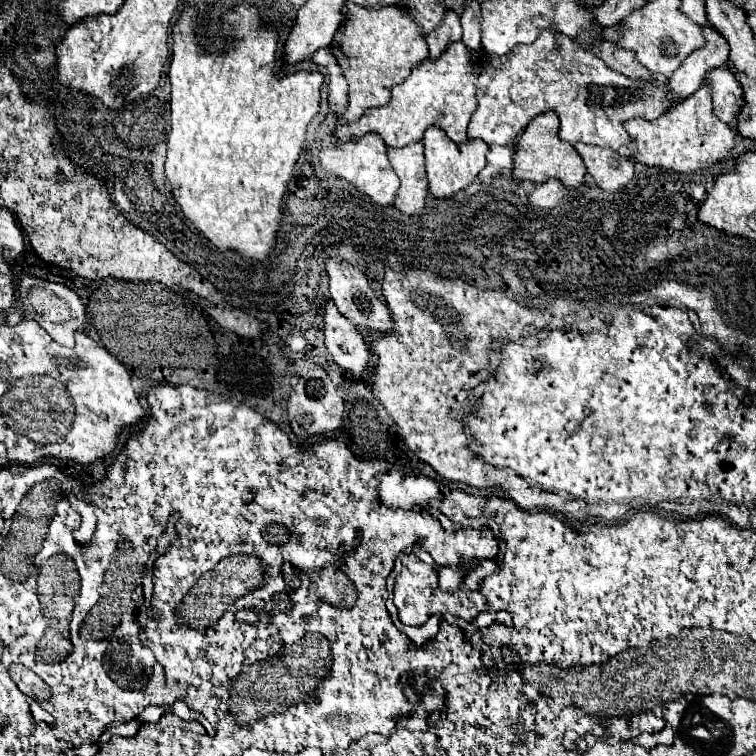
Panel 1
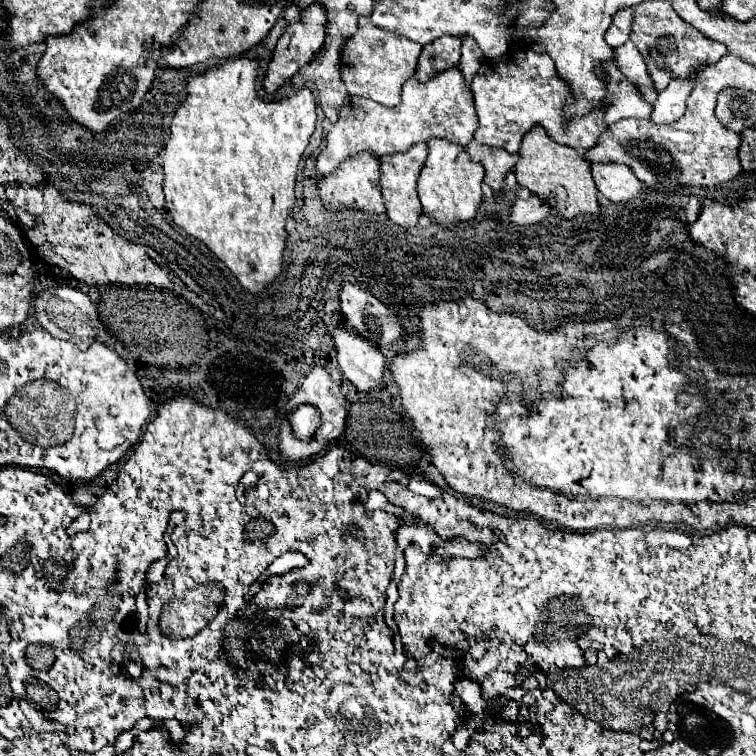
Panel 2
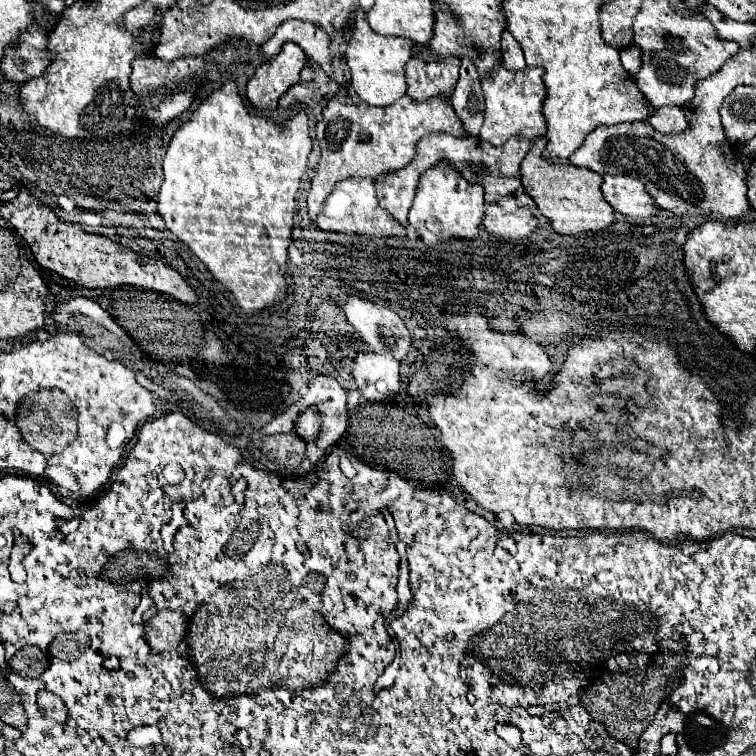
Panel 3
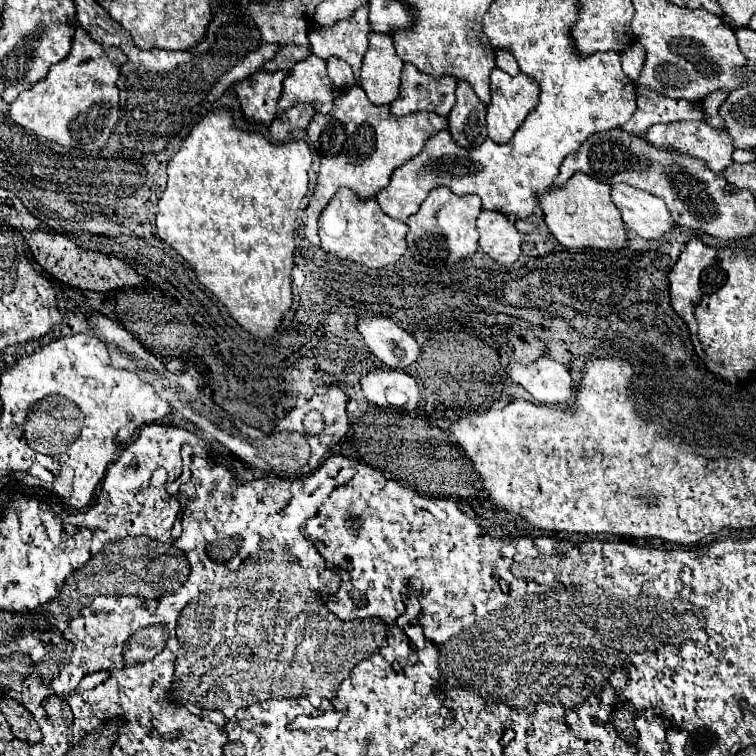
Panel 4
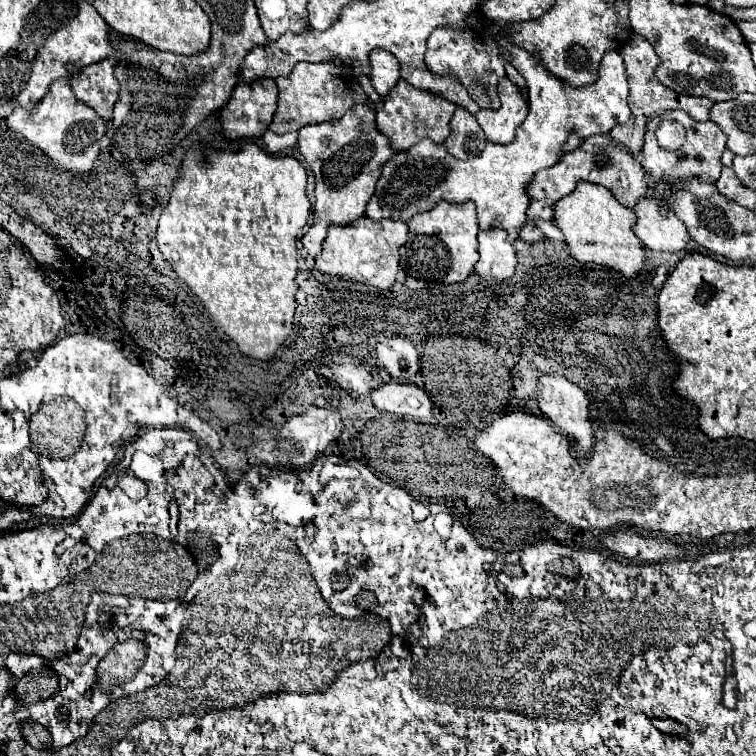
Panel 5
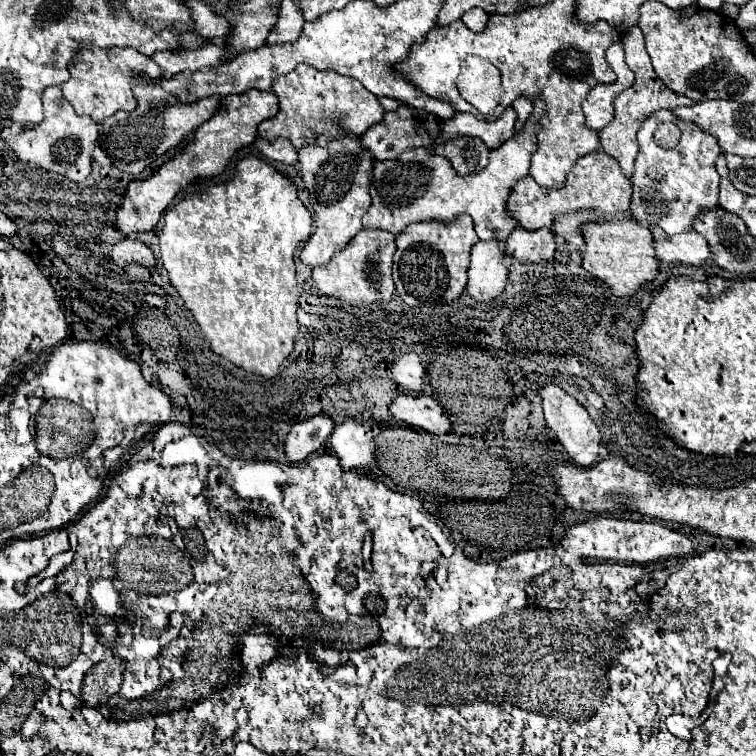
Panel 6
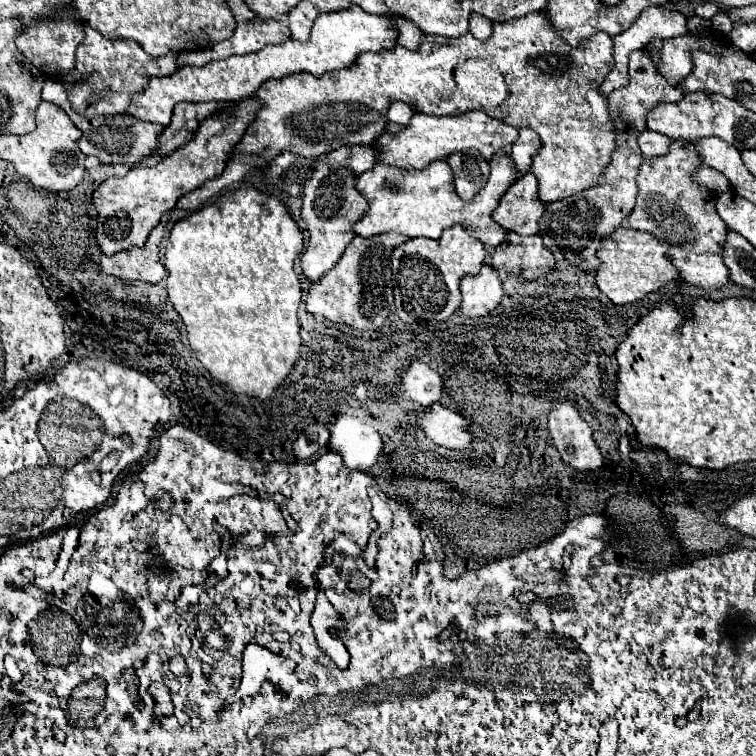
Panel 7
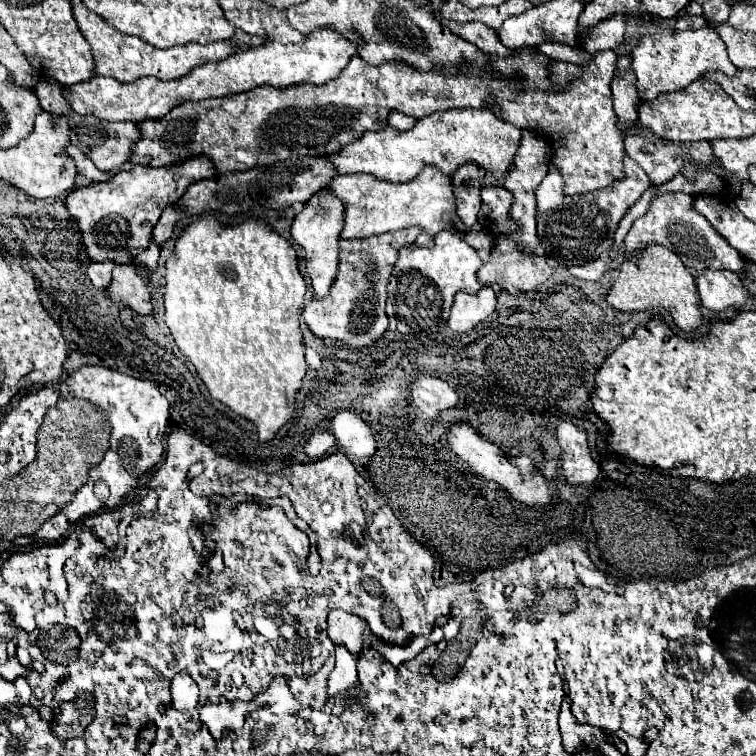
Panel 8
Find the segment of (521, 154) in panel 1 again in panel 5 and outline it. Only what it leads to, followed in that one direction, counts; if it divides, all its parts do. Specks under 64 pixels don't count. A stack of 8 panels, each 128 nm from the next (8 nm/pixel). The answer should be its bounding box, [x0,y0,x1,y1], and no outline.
[554,182,644,278]

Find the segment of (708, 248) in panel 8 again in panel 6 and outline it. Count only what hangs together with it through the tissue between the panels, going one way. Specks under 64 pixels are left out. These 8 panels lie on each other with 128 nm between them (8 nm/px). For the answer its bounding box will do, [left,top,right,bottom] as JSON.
[632,110,722,234]

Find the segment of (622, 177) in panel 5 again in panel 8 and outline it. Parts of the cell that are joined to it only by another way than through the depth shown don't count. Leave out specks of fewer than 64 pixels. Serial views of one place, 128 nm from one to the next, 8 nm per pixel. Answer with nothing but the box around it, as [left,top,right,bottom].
[480,186,520,236]

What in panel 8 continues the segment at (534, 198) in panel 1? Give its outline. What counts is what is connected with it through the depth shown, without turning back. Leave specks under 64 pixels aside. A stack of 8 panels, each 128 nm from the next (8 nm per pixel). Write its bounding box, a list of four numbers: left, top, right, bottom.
[448,286,496,332]

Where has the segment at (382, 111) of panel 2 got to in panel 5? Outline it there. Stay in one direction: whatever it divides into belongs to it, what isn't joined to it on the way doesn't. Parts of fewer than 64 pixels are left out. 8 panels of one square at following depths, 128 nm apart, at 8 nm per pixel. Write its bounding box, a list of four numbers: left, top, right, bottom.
[298,100,398,258]

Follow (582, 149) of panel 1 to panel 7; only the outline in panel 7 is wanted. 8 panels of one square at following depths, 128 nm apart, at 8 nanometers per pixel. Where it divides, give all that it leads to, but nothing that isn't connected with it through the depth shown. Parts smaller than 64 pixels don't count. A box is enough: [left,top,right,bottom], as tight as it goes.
[668,244,730,290]

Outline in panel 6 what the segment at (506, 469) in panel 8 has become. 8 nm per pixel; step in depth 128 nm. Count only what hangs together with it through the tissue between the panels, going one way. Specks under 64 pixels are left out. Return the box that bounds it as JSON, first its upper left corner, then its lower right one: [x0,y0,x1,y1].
[388,392,452,434]

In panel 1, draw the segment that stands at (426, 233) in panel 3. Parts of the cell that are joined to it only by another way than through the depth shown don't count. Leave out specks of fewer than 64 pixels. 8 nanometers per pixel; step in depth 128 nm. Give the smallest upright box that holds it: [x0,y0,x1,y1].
[424,126,486,198]

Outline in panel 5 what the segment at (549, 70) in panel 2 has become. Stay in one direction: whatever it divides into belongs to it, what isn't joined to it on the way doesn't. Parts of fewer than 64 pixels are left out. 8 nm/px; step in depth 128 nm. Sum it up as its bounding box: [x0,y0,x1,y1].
[476,76,528,144]

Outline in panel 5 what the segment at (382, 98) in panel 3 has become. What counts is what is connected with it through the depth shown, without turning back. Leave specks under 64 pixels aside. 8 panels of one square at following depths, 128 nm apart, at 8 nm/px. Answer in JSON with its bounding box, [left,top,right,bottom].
[370,48,400,98]

